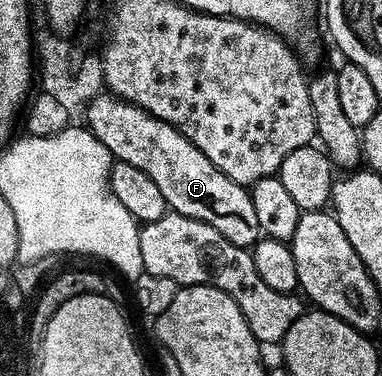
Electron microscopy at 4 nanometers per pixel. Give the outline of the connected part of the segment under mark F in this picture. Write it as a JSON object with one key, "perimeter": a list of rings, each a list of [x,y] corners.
{"perimeter":[[[107,92],[101,93],[90,102],[85,122],[95,137],[109,148],[116,161],[131,165],[137,170],[143,170],[151,178],[162,193],[168,209],[181,216],[207,222],[228,241],[234,242],[240,248],[250,249],[260,239],[258,218],[255,215],[255,206],[251,203],[248,189],[223,174],[197,146],[169,123]]]}

